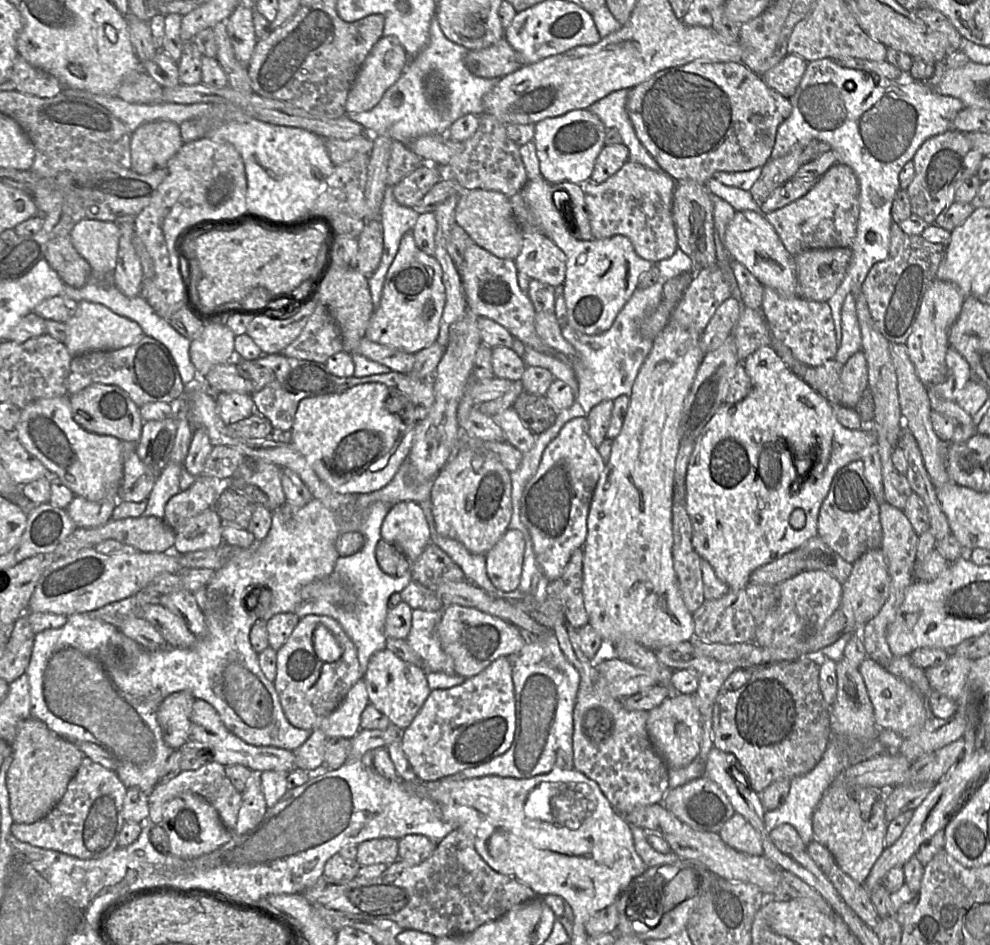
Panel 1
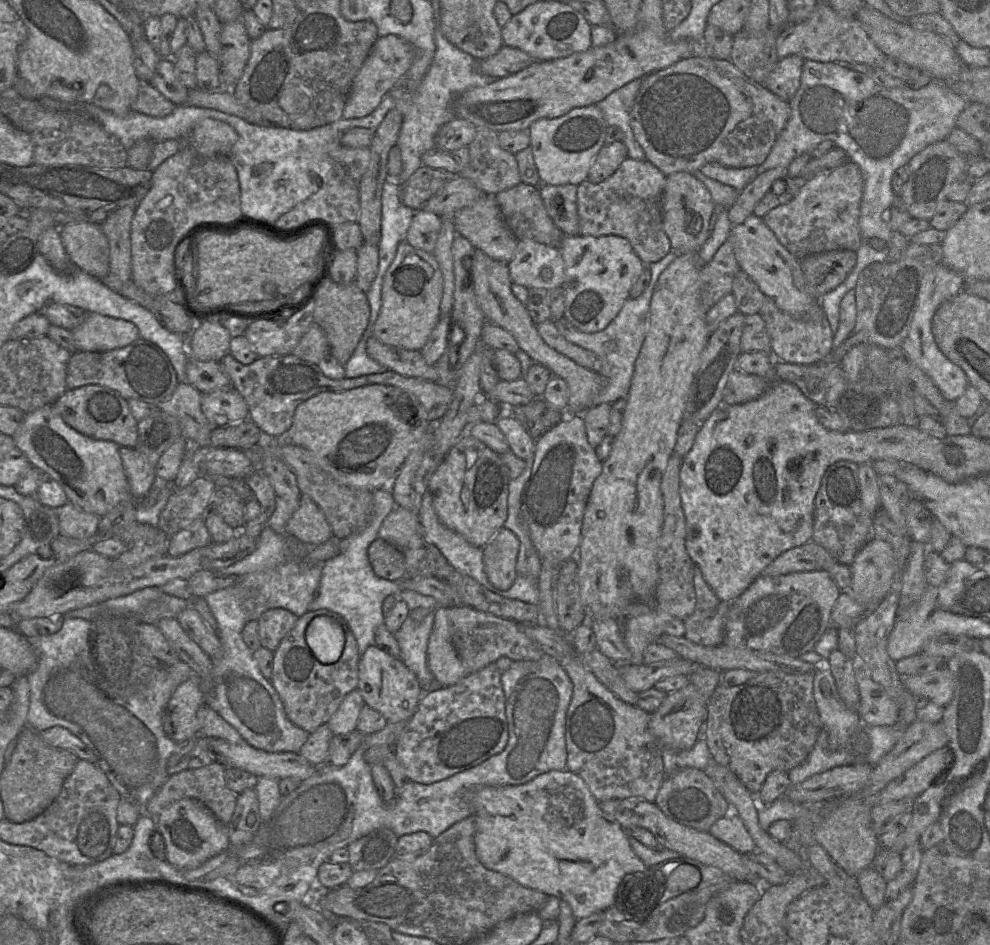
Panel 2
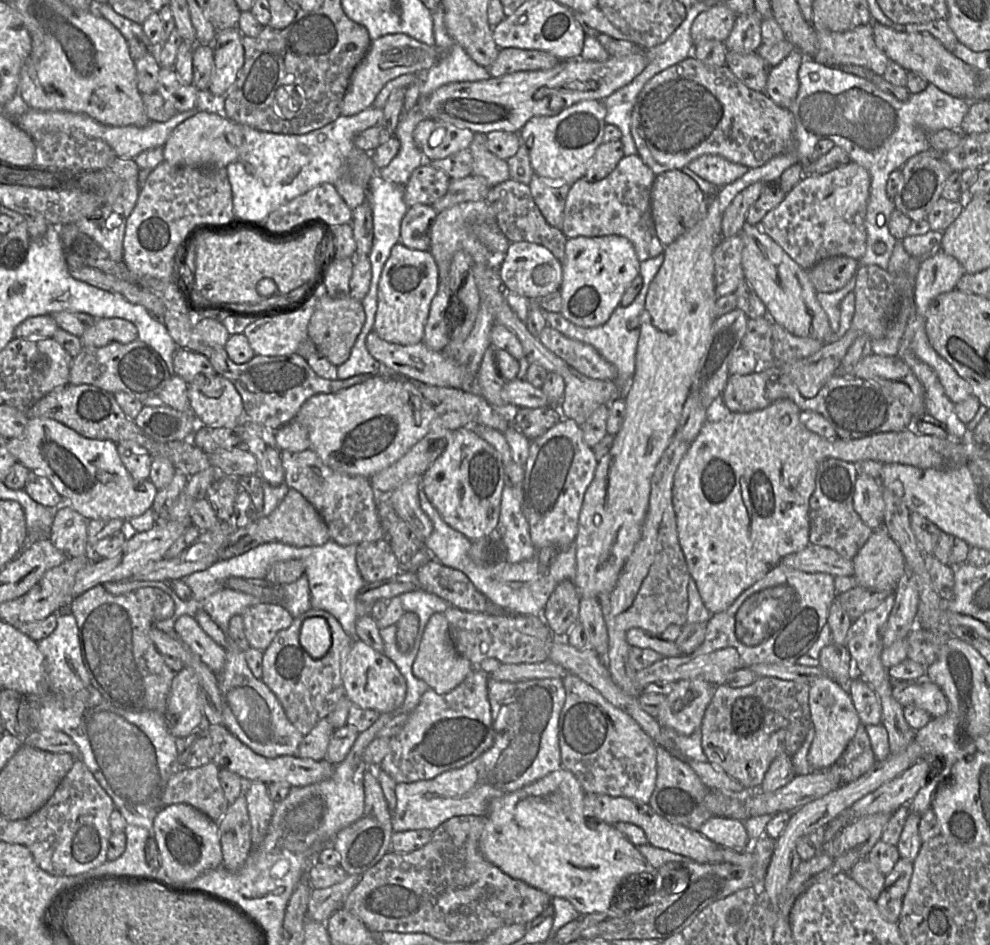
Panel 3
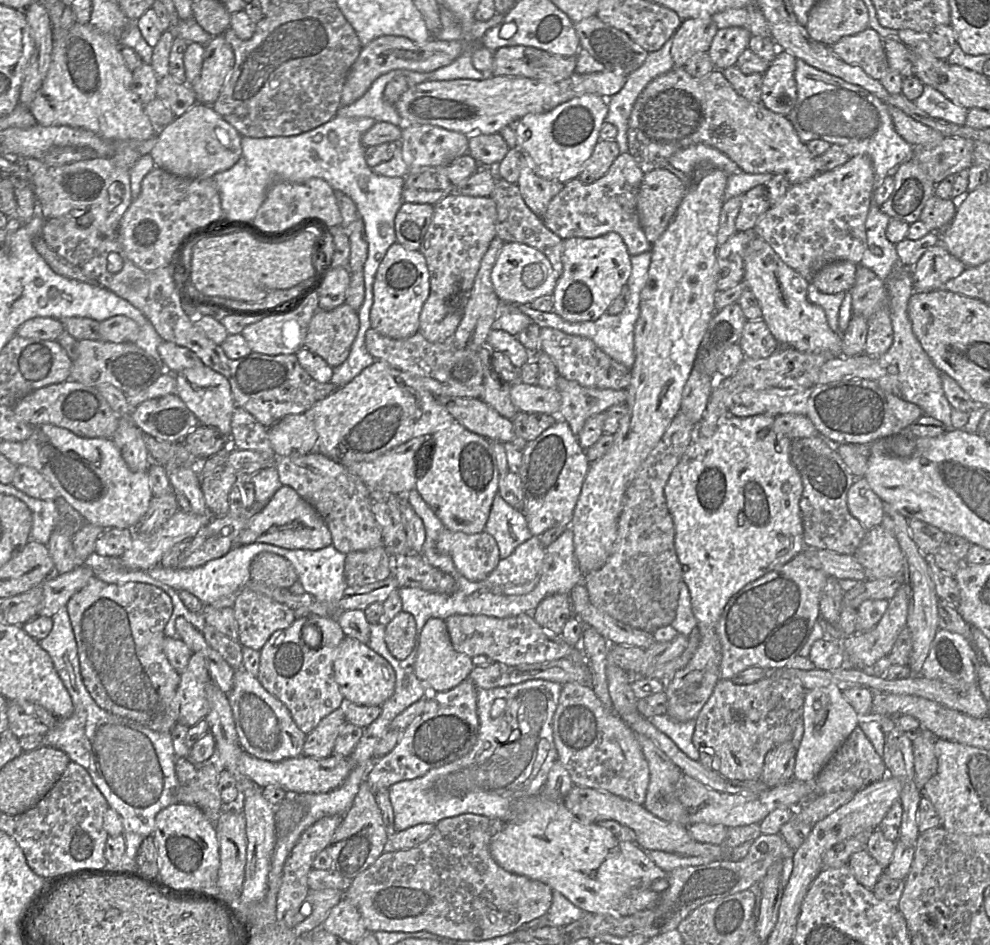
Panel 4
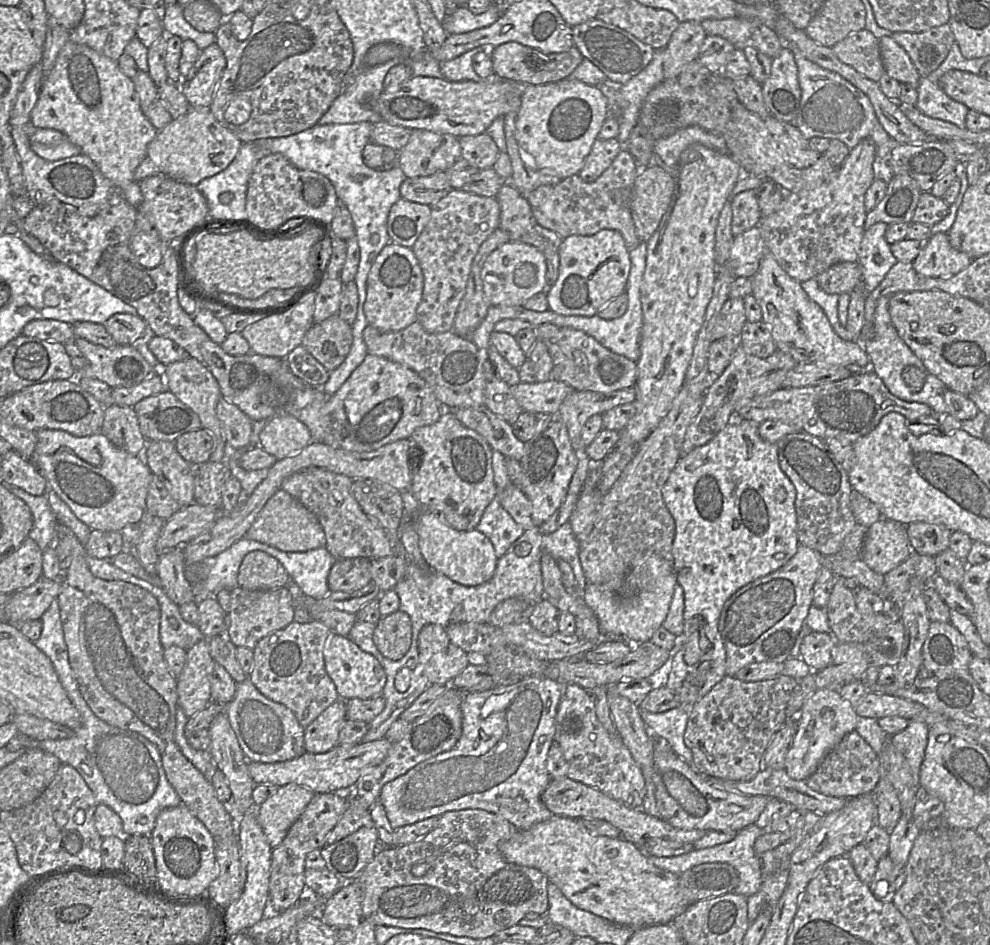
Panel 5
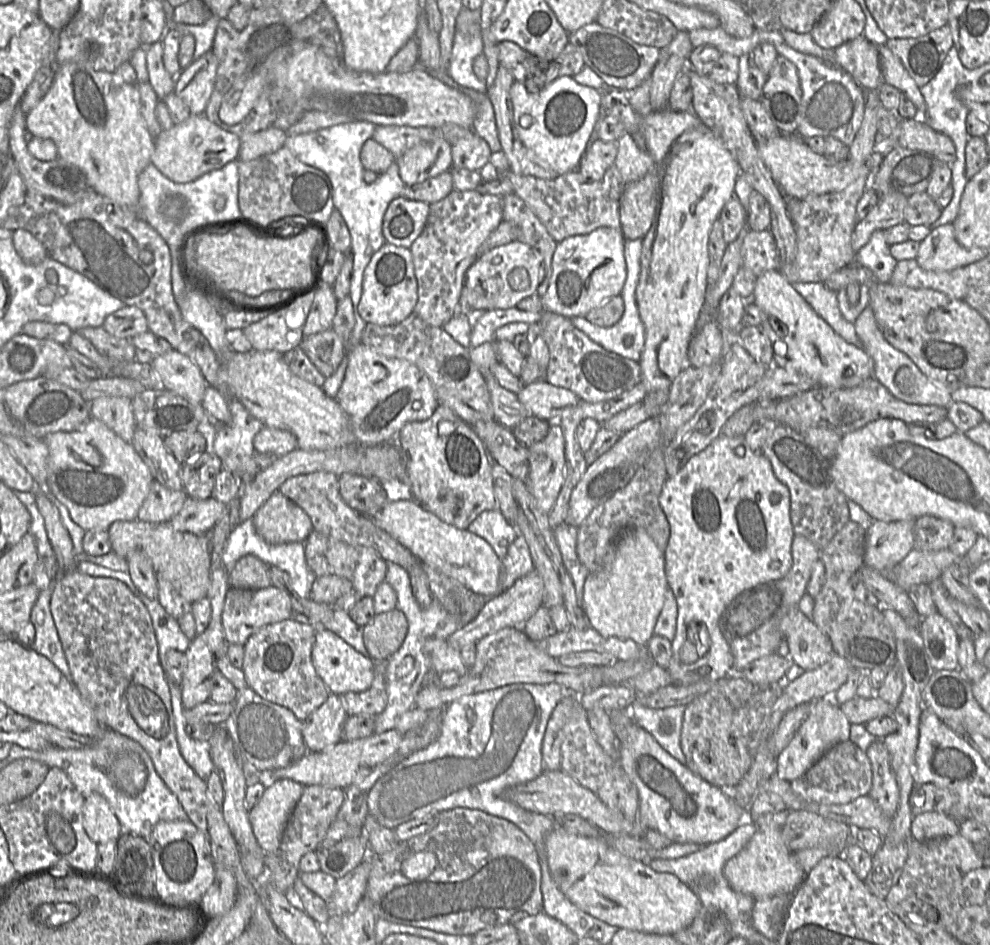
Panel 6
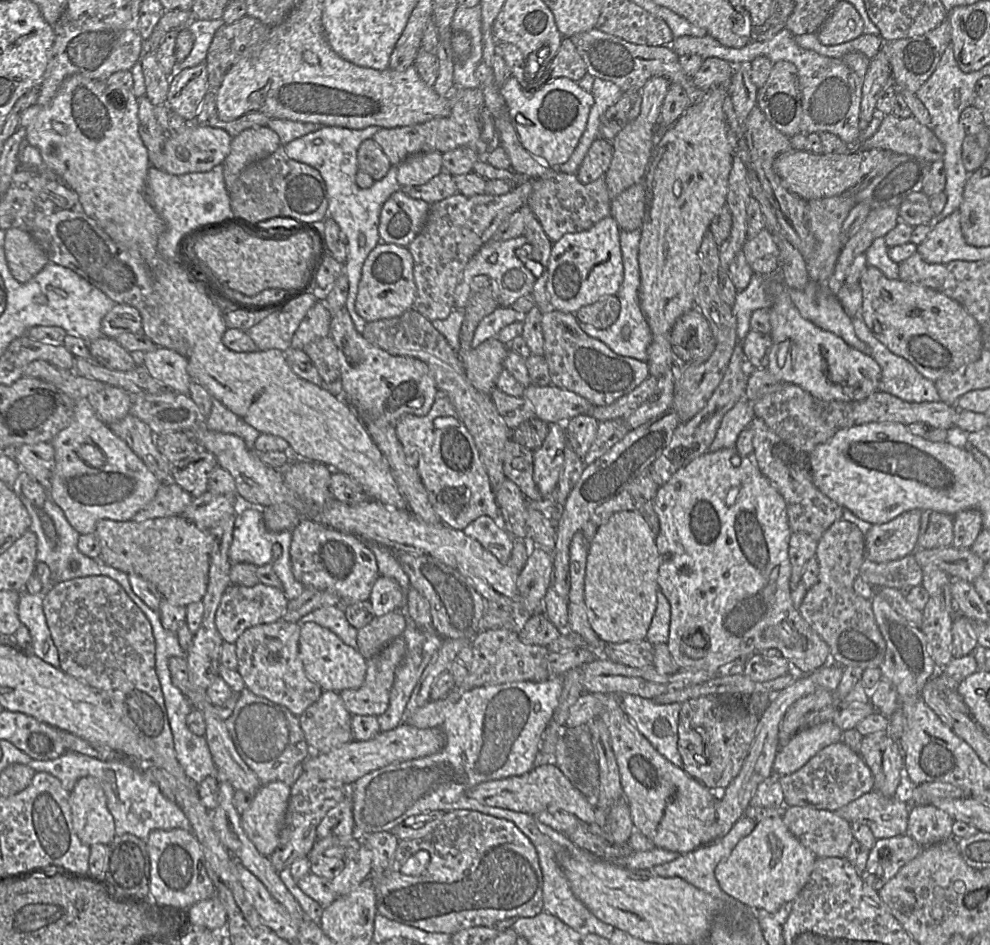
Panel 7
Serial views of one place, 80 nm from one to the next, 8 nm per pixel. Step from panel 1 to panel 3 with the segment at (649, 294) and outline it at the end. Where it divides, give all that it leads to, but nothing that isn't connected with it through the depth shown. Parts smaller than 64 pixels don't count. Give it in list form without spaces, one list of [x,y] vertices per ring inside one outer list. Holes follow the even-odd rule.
[[[664,255],[640,262],[639,275],[643,278],[643,287],[634,301],[628,306],[618,306],[603,325],[597,327],[580,327],[568,321],[561,313],[544,312],[547,325],[564,336],[580,341],[595,350],[616,369],[615,383],[623,397],[635,372],[635,354],[639,340],[640,316],[644,310],[648,287],[663,263]]]

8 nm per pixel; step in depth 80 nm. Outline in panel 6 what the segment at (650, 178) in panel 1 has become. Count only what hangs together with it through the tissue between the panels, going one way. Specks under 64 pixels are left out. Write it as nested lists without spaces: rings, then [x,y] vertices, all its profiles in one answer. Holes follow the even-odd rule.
[[[615,164],[593,183],[581,181],[578,171],[561,174],[554,179],[520,175],[511,169],[501,175],[510,180],[514,193],[531,208],[558,243],[569,236],[588,234],[599,227],[621,229],[619,202],[626,184]]]

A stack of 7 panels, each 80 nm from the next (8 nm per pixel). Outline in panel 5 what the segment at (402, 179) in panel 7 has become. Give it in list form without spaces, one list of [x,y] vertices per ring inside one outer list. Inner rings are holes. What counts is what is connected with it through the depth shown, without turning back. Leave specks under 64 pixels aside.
[[[416,129],[399,152],[397,165],[407,178],[416,178],[446,172],[459,159],[462,159],[459,138]]]

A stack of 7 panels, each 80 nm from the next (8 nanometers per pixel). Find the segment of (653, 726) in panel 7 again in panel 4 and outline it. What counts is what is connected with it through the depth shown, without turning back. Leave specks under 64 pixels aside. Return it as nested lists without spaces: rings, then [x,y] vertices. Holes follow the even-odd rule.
[[[665,714],[653,716],[649,718],[649,721],[658,730],[668,736],[689,758],[699,761],[699,751],[692,742],[695,720],[678,722]]]

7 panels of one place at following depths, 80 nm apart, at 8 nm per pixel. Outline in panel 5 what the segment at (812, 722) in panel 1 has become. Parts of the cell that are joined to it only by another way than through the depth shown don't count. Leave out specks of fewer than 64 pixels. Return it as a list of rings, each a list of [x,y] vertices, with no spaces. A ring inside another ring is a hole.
[[[784,674],[756,682],[743,682],[726,675],[690,707],[684,743],[692,752],[692,767],[702,775],[722,780],[746,781],[753,778],[763,767],[763,754],[773,736],[790,721],[786,709],[798,681]]]

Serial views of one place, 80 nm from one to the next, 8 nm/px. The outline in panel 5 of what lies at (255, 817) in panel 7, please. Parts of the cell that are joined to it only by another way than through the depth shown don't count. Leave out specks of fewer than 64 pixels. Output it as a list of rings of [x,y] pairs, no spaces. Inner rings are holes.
[[[290,783],[279,787],[274,795],[258,807],[258,821],[272,849],[282,843],[290,827],[302,814],[314,794],[305,786]]]

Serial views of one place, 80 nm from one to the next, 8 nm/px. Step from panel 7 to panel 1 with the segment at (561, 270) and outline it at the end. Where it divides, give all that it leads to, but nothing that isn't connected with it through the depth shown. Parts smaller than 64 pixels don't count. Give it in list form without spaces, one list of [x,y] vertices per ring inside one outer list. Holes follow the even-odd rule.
[[[543,177],[529,180],[521,194],[538,220],[541,231],[566,256],[566,276],[563,288],[568,324],[586,335],[600,335],[606,332],[638,288],[640,275],[655,266],[655,263],[639,257],[630,240],[622,235],[592,240],[582,240],[573,236],[571,234],[573,225],[565,211],[567,193],[559,189],[554,192],[553,185]]]

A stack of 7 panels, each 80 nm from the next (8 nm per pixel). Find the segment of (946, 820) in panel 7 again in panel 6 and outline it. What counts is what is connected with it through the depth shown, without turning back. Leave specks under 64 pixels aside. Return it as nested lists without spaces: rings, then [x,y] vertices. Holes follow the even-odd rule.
[[[924,812],[914,816],[912,820],[912,838],[919,842],[954,836],[958,833],[959,823],[946,813]]]

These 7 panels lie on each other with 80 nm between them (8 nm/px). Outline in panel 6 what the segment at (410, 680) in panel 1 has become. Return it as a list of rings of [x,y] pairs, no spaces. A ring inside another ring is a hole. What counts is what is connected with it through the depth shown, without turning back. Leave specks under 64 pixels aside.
[[[317,628],[311,658],[317,674],[330,693],[342,696],[347,692],[362,692],[372,684],[375,661],[356,651],[341,637],[328,629]]]

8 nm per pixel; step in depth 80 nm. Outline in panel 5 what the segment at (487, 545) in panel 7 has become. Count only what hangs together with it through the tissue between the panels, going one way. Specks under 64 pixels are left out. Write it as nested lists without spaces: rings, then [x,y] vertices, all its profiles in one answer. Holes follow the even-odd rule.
[[[497,495],[484,510],[475,530],[491,541],[498,559],[503,557],[510,546],[525,532],[501,506]]]

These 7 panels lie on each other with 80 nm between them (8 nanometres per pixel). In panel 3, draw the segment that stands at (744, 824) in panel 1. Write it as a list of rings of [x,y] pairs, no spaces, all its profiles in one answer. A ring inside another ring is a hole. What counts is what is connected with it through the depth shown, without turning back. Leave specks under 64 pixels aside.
[[[712,816],[699,832],[720,847],[745,849],[750,842],[744,821],[731,818]]]

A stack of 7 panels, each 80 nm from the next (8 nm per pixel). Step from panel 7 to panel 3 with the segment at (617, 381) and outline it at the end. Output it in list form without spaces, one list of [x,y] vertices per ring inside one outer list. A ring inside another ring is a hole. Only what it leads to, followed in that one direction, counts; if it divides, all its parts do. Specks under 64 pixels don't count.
[[[548,325],[538,338],[548,350],[582,375],[591,379],[615,381],[616,369],[592,346],[568,338]]]

